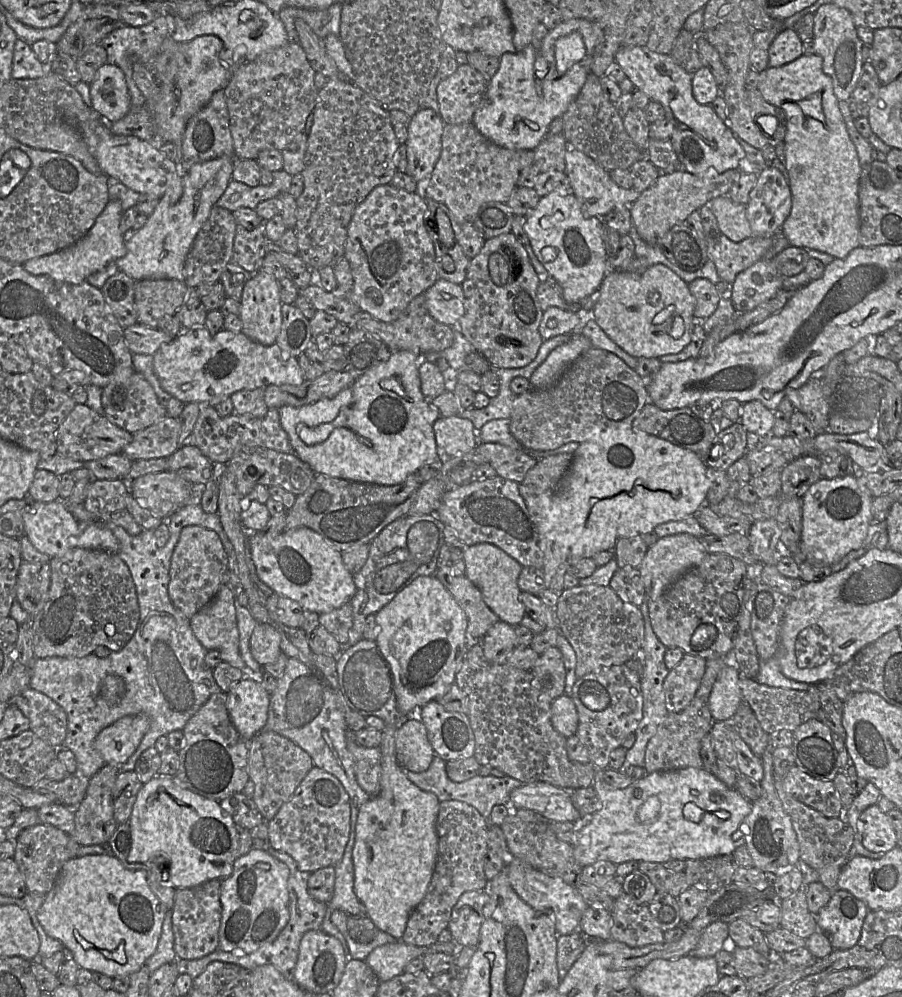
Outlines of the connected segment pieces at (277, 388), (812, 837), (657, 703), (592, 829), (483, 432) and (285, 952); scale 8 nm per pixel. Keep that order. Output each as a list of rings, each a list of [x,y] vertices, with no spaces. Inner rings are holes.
[[[347,370],[329,371],[316,379],[306,379],[299,386],[268,385],[264,388],[264,400],[269,408],[279,409],[285,405],[305,406],[322,399],[333,398],[356,379],[357,377]]]
[[[776,777],[775,788],[784,811],[791,818],[793,829],[797,835],[800,859],[818,872],[820,882],[833,893],[839,889],[839,875],[848,861],[848,854],[855,839],[855,831],[846,821],[827,817],[793,798],[784,790],[782,779],[781,777]]]
[[[646,600],[639,606],[639,609],[643,615],[645,627],[644,639],[641,646],[643,650],[643,671],[640,675],[640,684],[643,695],[643,716],[634,733],[636,735],[636,741],[631,748],[627,749],[625,761],[619,769],[619,771],[622,772],[625,772],[632,766],[644,766],[647,744],[649,740],[655,735],[659,725],[666,719],[669,714],[665,705],[665,694],[663,689],[664,680],[669,673],[669,669],[666,667],[664,662],[664,655],[667,647],[662,644],[653,631]]]
[[[687,767],[646,773],[641,779],[623,789],[607,784],[604,780],[604,770],[597,770],[593,787],[599,798],[598,809],[578,825],[573,845],[575,860],[581,867],[599,860],[618,865],[628,861],[663,864],[675,859],[704,859],[732,854],[737,847],[745,845],[742,823],[751,812],[752,802],[704,768]]]
[[[495,419],[487,422],[479,431],[480,443],[499,443],[512,449],[525,453],[537,461],[560,453],[569,453],[573,455],[578,447],[577,442],[569,442],[553,450],[534,450],[527,448],[518,442],[510,431],[510,419]]]
[[[268,845],[265,849],[277,860],[284,863],[289,869],[289,877],[287,882],[288,894],[289,894],[289,921],[282,929],[279,935],[269,944],[263,946],[259,950],[253,953],[245,953],[242,950],[234,950],[232,952],[225,952],[218,948],[214,952],[194,960],[177,959],[177,967],[179,974],[188,974],[191,978],[199,976],[206,967],[214,962],[220,961],[225,963],[237,964],[241,967],[251,971],[258,966],[272,965],[278,969],[286,978],[294,980],[293,971],[297,962],[299,954],[299,946],[304,934],[310,930],[321,929],[323,919],[326,914],[327,904],[317,901],[312,898],[307,889],[308,879],[310,877],[309,872],[302,872],[297,868],[294,859],[284,852],[277,851]]]

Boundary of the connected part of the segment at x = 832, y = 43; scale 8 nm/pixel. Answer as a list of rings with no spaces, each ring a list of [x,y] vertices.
[[[833,2],[821,5],[814,14],[815,54],[823,58],[823,70],[832,78],[835,95],[839,100],[848,101],[858,83],[864,64],[863,42],[857,34],[852,14]]]

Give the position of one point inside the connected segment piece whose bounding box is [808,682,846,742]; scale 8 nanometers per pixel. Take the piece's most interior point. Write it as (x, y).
(830, 712)

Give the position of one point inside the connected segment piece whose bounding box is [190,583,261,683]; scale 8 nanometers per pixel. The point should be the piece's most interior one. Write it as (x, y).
(215, 626)

